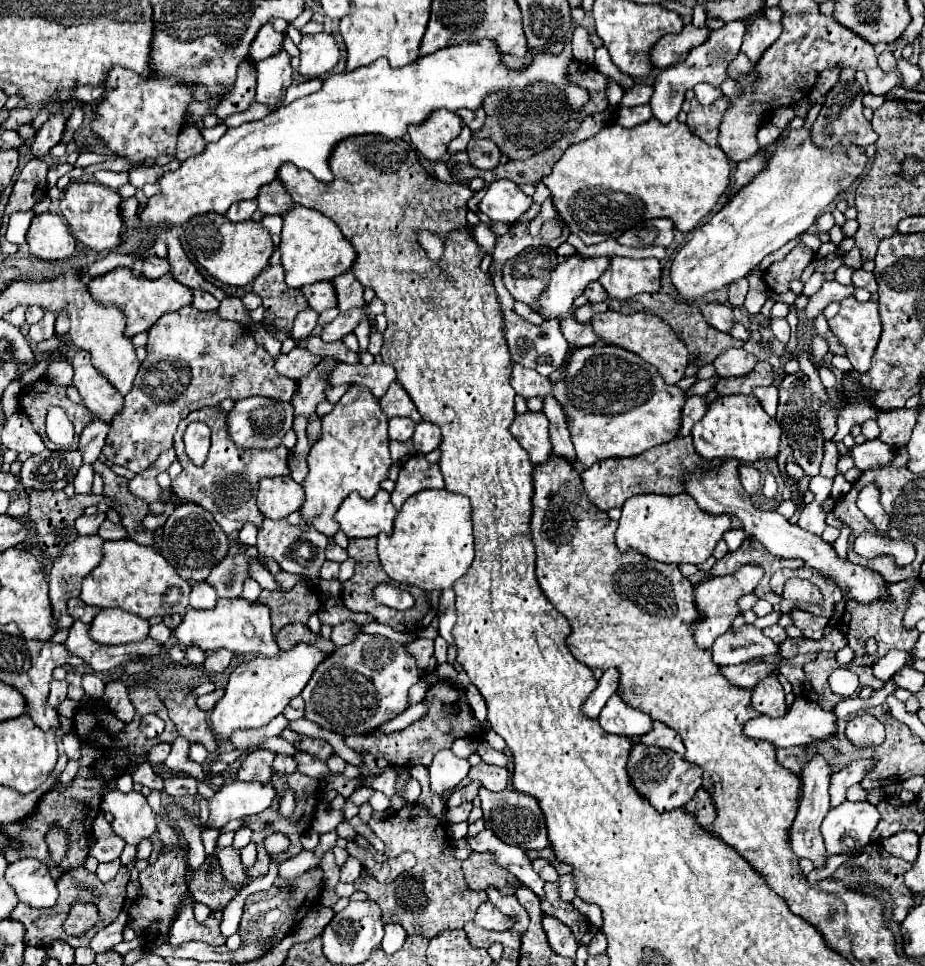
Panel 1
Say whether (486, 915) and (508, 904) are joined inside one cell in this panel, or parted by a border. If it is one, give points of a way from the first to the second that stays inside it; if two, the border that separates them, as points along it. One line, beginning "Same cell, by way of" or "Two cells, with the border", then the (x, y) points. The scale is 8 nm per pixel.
Two cells, with the border (488, 900), (498, 911), (500, 911), (501, 914), (514, 918), (515, 923), (512, 925), (511, 929)

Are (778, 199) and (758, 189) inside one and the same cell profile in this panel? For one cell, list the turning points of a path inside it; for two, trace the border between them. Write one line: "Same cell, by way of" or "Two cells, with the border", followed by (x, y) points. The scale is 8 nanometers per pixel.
Same cell, by way of (771, 192)

